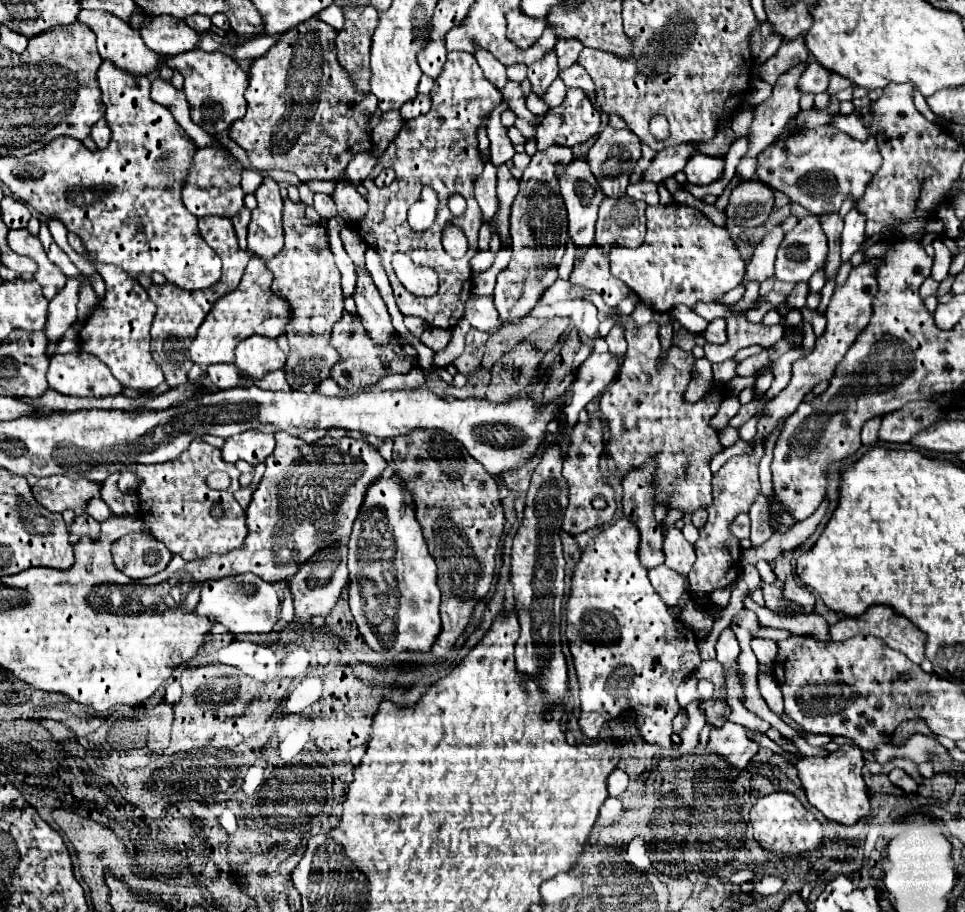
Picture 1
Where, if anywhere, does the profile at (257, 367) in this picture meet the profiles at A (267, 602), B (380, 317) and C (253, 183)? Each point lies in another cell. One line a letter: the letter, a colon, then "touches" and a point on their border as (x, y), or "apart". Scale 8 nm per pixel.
A: apart
B: apart
C: apart

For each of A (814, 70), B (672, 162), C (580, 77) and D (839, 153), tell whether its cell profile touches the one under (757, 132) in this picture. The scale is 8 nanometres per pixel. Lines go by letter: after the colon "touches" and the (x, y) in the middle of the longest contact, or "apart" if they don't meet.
A: touches (799, 79)
B: apart
C: apart
D: touches (759, 154)

